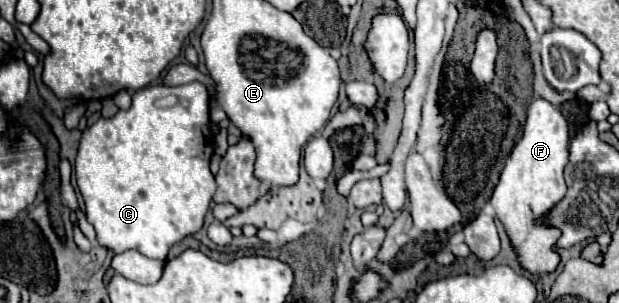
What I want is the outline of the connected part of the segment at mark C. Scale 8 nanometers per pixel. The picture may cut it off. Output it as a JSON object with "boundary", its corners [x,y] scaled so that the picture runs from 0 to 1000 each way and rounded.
{"boundary":[[[321,267],[283,287],[250,274],[225,294],[205,366],[141,419],[121,578],[160,809],[186,835],[218,822],[234,848],[267,861],[276,809],[318,769],[328,743],[351,624],[338,564],[341,512],[338,307]]]}

